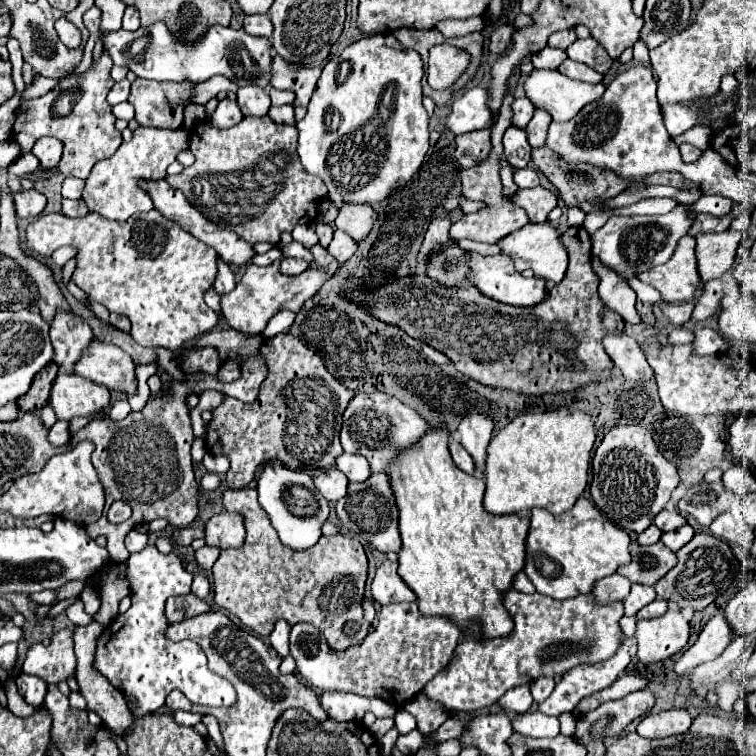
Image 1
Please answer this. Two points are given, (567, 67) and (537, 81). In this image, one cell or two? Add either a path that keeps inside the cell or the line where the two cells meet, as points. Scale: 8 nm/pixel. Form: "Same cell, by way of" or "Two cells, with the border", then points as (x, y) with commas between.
Two cells, with the border (557, 70), (560, 71), (563, 75), (566, 75), (567, 77), (570, 77), (574, 80), (584, 81), (592, 84), (602, 82)

